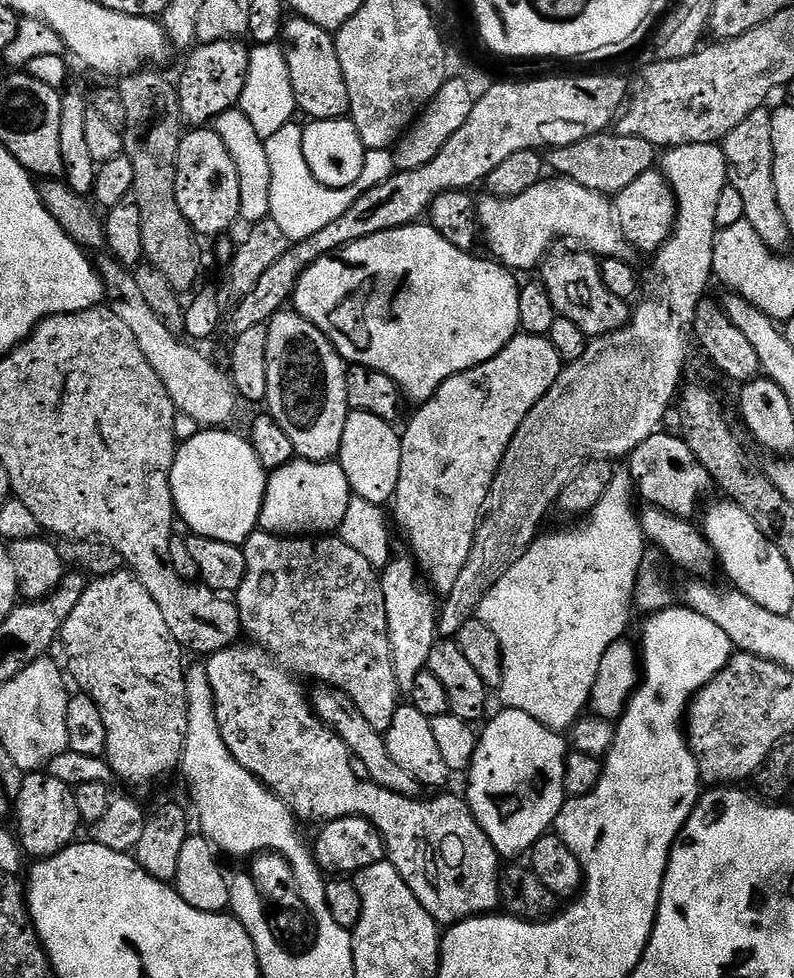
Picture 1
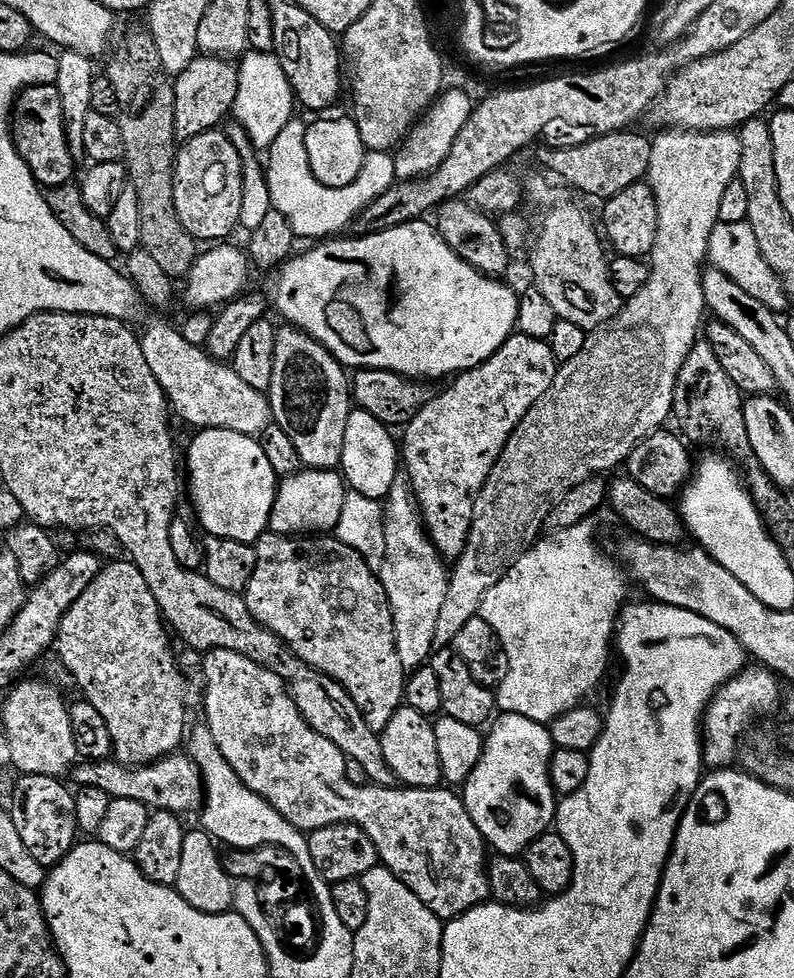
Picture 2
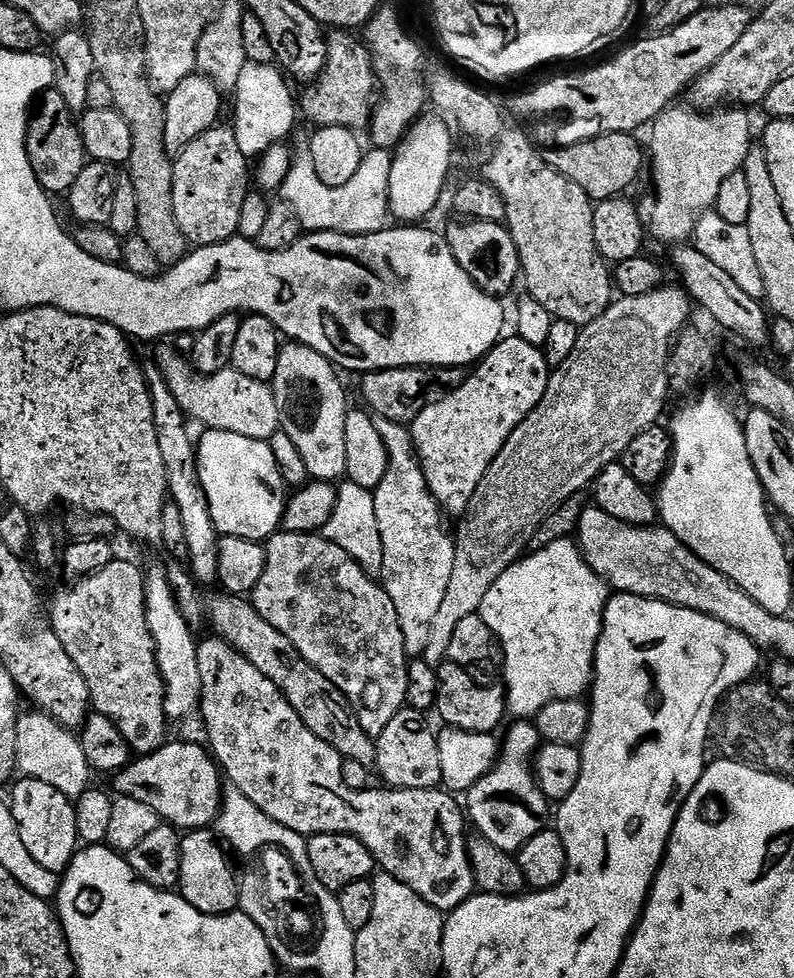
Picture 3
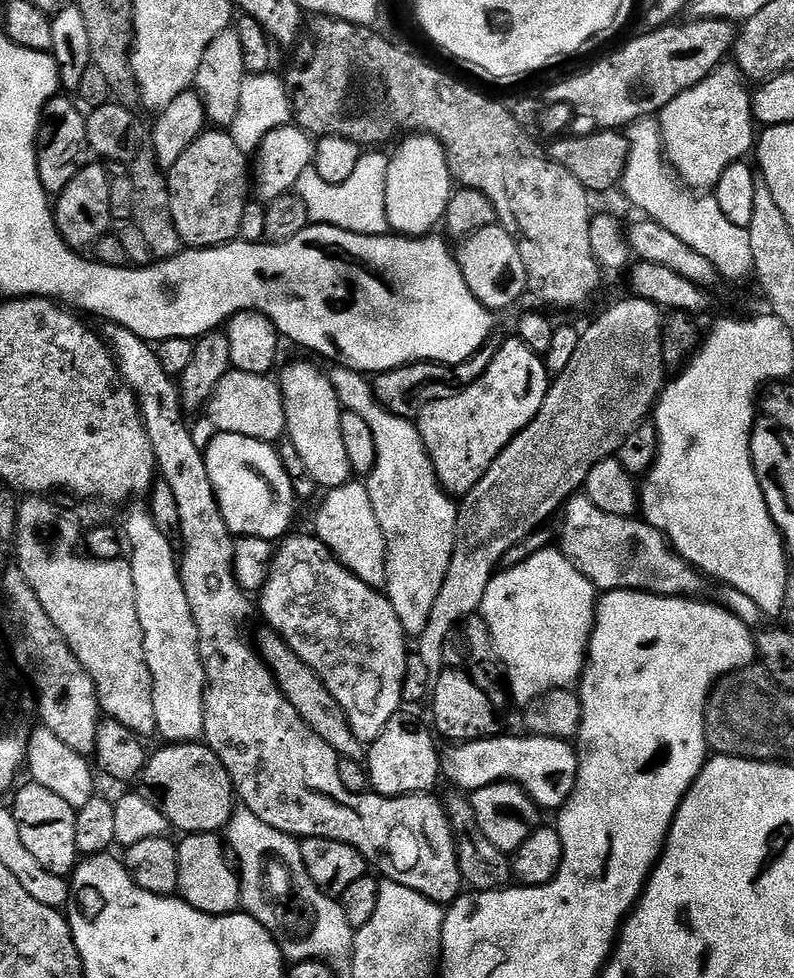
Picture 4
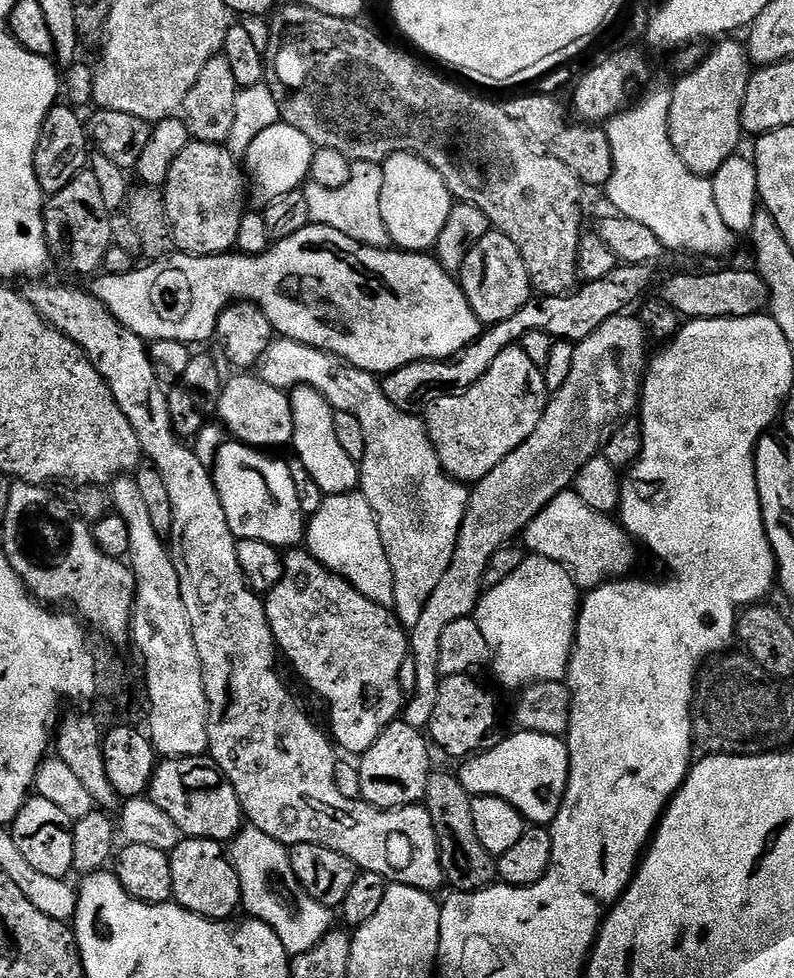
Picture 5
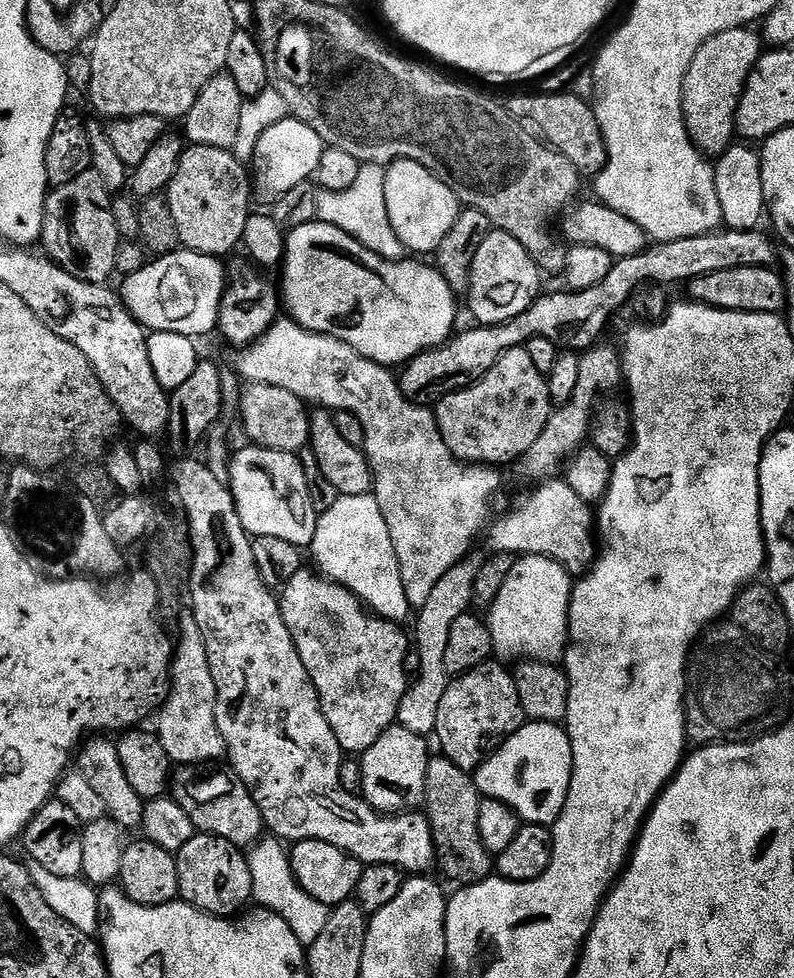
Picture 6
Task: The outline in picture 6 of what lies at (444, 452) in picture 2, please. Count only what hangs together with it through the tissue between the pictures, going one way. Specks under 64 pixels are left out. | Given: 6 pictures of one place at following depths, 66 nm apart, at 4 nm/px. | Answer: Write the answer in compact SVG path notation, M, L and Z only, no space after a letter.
M527 347L506 350L494 370L486 374L486 378L454 394L446 394L436 401L434 411L442 438L448 449L465 464L501 466L500 464L508 464L511 460L512 463L519 461L520 457L526 454L526 450L530 450L530 446L538 442L542 430L546 430L546 422L554 411L548 389L548 377L543 371L540 373L535 358L528 351Z

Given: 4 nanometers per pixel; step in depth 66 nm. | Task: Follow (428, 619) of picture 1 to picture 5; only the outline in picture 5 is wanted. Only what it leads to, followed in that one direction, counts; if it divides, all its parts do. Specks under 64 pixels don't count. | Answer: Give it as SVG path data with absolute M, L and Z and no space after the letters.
M289 338L273 339L272 345L268 348L268 355L263 361L262 379L267 384L272 384L275 388L281 390L291 390L301 386L311 386L317 388L319 392L331 402L332 407L339 409L347 409L357 416L361 423L362 430L365 434L366 449L362 457L362 467L360 470L360 488L362 494L370 501L371 506L376 511L376 517L380 521L380 532L384 535L384 544L388 547L388 557L392 562L392 569L396 578L396 599L394 601L394 611L401 624L405 629L410 630L418 622L418 618L422 618L422 610L426 606L426 602L430 602L430 594L434 594L434 586L438 586L438 582L442 582L442 574L446 574L446 570L450 566L450 562L456 554L457 545L460 543L460 533L464 531L464 522L470 507L470 492L467 492L465 485L451 475L447 468L444 467L443 461L440 460L440 452L436 448L435 441L432 440L432 433L428 430L428 425L423 419L416 417L415 411L401 407L388 395L383 383L378 379L377 373L367 372L362 368L356 368L355 365L344 360L340 355L336 355L332 351L325 351L320 347L310 344L303 344L297 340Z

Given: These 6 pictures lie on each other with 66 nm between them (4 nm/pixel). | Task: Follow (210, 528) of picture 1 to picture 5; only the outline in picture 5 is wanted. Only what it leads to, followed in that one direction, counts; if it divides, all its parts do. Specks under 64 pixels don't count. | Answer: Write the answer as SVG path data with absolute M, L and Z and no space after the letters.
M231 442L224 444L220 448L220 453L216 456L216 468L214 464L214 475L216 477L217 488L220 495L228 498L232 495L231 503L240 507L240 512L244 515L244 528L247 539L261 540L267 544L281 550L291 549L293 546L305 539L306 536L306 513L302 503L301 485L292 477L292 472L288 469L288 464L284 460L279 460L279 455L269 454L267 451L254 448L250 444L243 442Z

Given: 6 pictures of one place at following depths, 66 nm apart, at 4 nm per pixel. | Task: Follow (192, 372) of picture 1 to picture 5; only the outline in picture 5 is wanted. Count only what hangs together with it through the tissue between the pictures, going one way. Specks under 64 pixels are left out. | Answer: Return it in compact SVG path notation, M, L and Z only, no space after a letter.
M236 374L227 381L220 399L218 420L221 420L237 441L250 444L261 450L280 450L283 444L292 444L292 436L296 433L296 422L292 402L287 391L267 384L259 375Z

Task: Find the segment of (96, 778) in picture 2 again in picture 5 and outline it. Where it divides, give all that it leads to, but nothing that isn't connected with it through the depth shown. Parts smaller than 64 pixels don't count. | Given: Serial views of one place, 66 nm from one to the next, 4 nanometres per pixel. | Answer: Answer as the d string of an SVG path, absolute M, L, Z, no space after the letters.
M207 755L169 757L161 761L152 777L150 798L160 809L166 810L179 826L181 833L190 838L232 842L240 835L246 824L246 809L239 794L236 793L235 786Z

